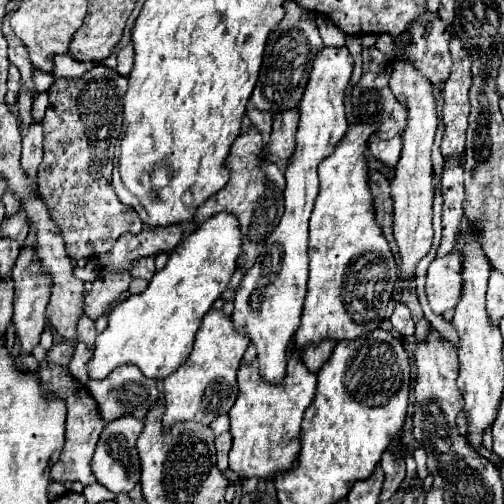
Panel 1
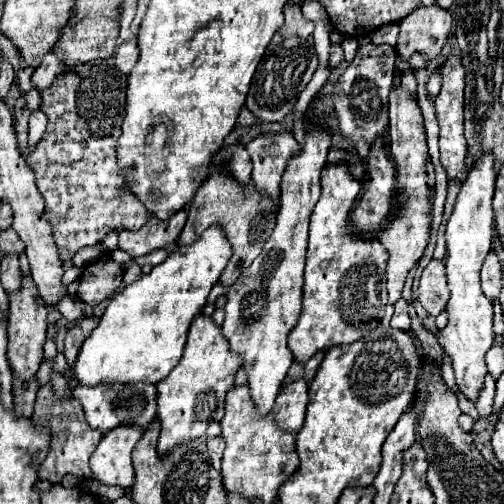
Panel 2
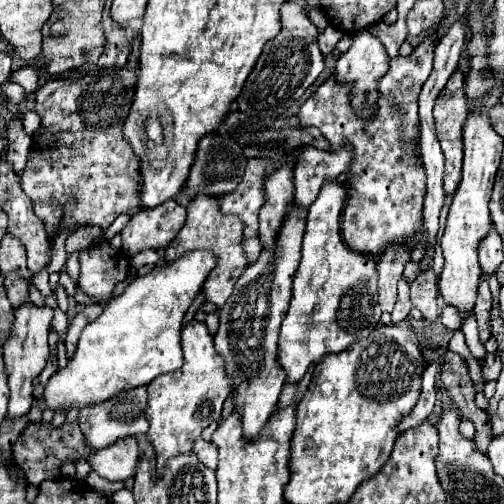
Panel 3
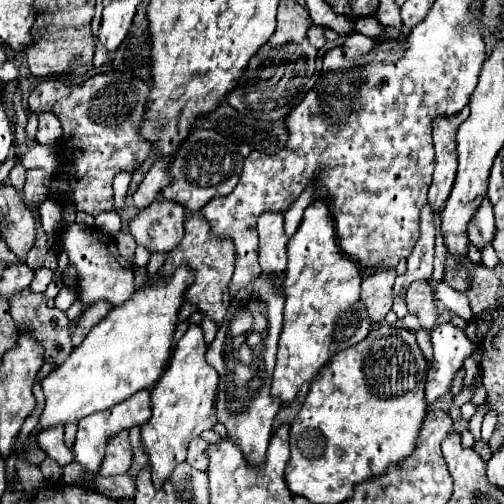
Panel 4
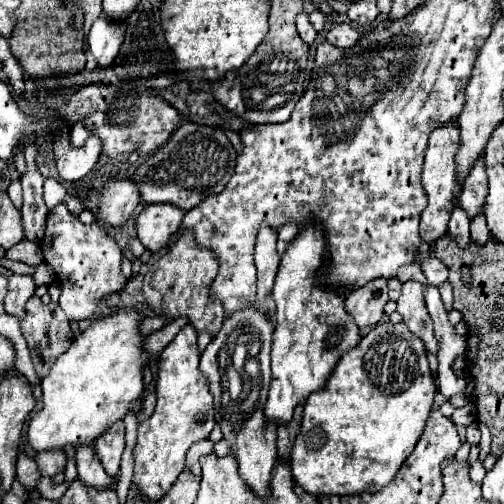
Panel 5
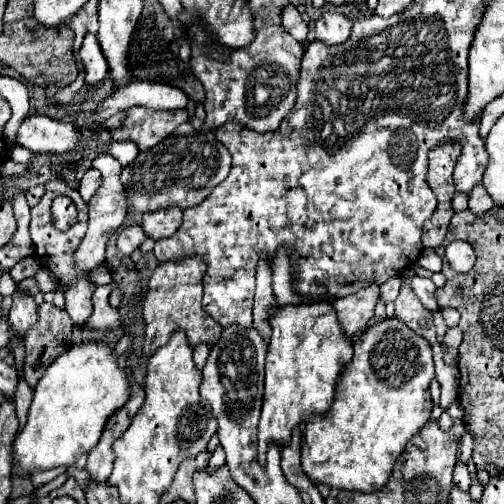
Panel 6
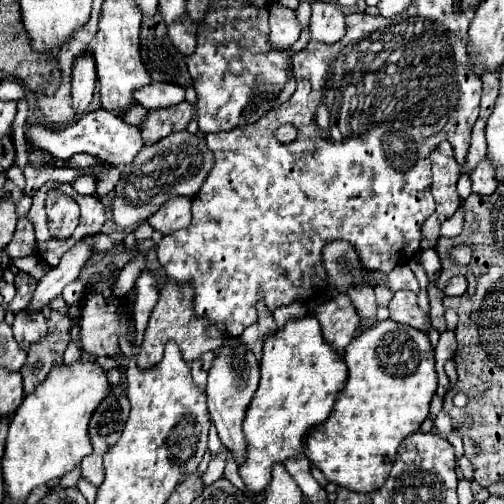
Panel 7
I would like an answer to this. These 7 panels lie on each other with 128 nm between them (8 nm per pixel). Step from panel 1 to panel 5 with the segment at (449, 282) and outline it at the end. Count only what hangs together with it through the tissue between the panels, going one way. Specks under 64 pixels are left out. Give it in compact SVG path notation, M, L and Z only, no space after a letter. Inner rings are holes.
M412 280L402 284L402 294L398 298L396 312L404 318L404 324L426 344L426 350L432 354L438 354L438 340L434 336L432 318L424 308L422 284Z

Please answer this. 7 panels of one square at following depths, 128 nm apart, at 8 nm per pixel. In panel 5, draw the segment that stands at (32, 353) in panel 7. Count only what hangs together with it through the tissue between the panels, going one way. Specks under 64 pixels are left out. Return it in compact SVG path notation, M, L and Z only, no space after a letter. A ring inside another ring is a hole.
M32 296L26 304L26 318L20 322L22 326L22 334L28 342L28 348L30 348L30 354L32 354L32 364L34 364L34 370L38 374L38 378L44 378L48 376L54 360L64 354L68 350L68 346L74 342L74 334L70 330L70 322L68 318L64 316L64 312L58 308L58 304L50 302L50 304L44 304L38 296Z

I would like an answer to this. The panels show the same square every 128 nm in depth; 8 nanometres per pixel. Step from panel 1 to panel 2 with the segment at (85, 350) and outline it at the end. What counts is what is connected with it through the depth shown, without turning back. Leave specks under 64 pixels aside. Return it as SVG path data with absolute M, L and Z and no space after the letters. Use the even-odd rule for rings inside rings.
M86 316L82 320L78 320L66 334L66 342L64 342L64 356L66 356L66 362L68 366L74 364L76 356L78 356L78 350L82 346L82 340L88 338L88 334L92 332L92 328L98 324L98 318L96 316Z

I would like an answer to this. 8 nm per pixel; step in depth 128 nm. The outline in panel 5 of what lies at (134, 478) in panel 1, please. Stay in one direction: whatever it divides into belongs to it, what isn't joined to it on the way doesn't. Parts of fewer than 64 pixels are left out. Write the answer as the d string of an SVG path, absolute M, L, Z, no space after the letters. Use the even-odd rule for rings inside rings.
M124 422L112 424L94 442L94 454L102 462L108 476L116 476L120 470L120 458L124 452Z

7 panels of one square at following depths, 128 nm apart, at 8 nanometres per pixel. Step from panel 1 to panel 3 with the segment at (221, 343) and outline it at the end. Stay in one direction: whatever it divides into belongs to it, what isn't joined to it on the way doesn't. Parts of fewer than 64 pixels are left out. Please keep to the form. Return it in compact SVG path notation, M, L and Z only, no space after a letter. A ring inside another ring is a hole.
M192 320L182 330L182 350L184 350L184 364L176 372L162 374L148 384L148 406L146 418L150 422L148 440L156 452L156 474L162 478L164 466L168 458L176 458L180 454L188 454L192 450L194 440L200 432L220 418L222 406L230 394L230 380L224 372L224 360L216 354L212 336L204 322Z

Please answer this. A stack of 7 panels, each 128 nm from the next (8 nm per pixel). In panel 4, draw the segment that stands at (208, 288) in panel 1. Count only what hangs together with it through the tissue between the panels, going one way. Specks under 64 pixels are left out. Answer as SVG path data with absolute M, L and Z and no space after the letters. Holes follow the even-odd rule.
M180 268L170 280L158 280L152 286L136 290L132 300L112 308L106 318L94 324L68 360L42 380L46 406L36 430L78 422L84 416L124 402L142 388L150 388L160 378L162 368L170 358L172 336L178 322L176 316L188 284L192 284L192 272Z

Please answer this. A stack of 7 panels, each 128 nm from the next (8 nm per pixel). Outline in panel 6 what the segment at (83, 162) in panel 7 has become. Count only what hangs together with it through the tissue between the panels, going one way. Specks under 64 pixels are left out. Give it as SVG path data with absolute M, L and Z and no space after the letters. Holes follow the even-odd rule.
M100 154L92 160L92 168L102 172L102 186L90 200L90 226L84 240L80 242L80 248L76 248L76 268L84 268L84 270L92 270L106 260L106 242L122 226L124 216L128 212L126 190L120 180L120 172L123 170L120 162L116 162L108 154Z

